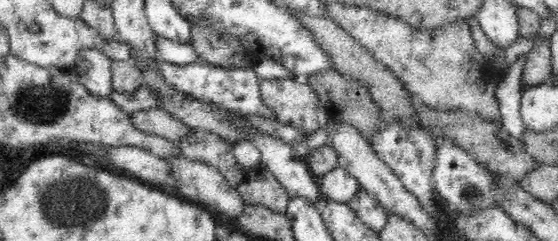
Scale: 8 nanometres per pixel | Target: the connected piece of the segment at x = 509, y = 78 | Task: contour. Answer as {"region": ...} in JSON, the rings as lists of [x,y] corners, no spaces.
{"region":[[[527,54],[517,58],[506,70],[506,75],[496,88],[496,97],[499,101],[500,120],[505,131],[513,138],[522,140],[526,128],[524,126],[520,109],[522,99],[522,70],[527,60]]]}

